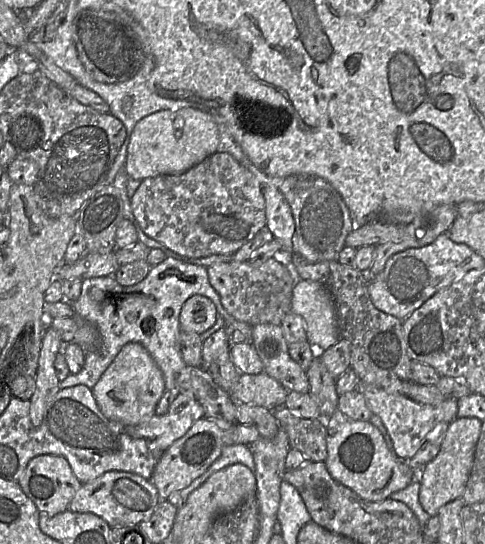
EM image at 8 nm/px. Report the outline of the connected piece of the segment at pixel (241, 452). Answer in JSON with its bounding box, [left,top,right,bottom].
[179,444,256,502]

